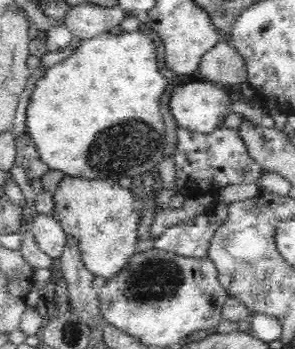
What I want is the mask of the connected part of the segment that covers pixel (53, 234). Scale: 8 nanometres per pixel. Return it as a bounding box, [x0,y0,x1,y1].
[32,214,67,260]

